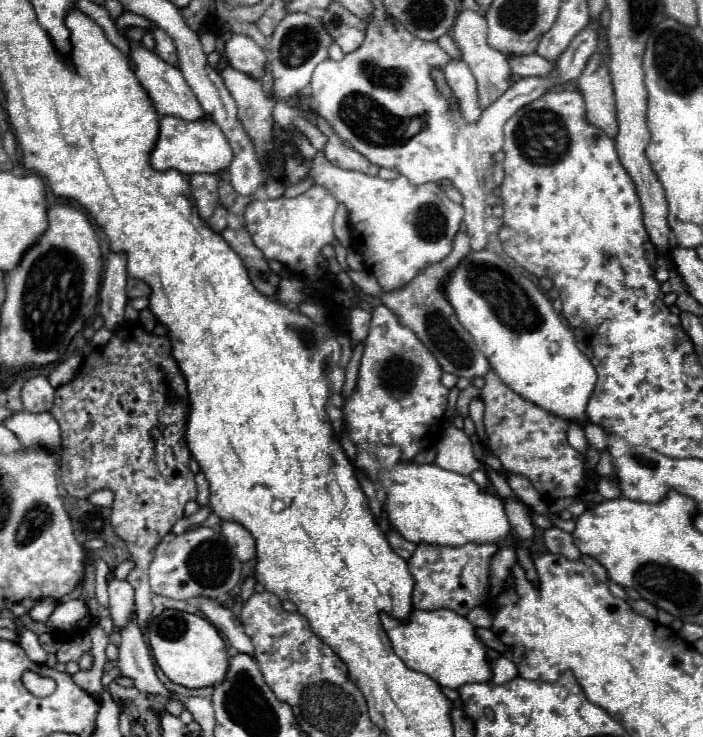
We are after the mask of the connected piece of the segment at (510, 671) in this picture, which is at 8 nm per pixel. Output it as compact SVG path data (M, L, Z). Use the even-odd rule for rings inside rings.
M498 657L492 663L492 673L494 673L492 675L494 683L508 683L508 681L512 681L518 675L518 669L508 657Z

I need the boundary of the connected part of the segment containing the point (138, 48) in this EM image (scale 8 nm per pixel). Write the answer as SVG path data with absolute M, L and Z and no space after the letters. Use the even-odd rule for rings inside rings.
M130 43L130 49L132 49L130 51L130 59L136 63L136 77L138 77L140 85L146 89L154 109L160 115L174 115L174 117L180 117L184 121L198 121L198 119L204 117L204 111L202 111L196 95L188 87L188 83L184 81L184 75L180 73L178 67L168 65L154 51L148 51L140 43Z

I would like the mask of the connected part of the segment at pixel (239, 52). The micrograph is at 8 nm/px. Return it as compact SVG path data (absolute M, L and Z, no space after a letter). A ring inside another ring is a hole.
M232 35L230 41L226 43L224 55L228 57L230 65L240 73L252 79L262 79L266 67L266 53L250 37Z

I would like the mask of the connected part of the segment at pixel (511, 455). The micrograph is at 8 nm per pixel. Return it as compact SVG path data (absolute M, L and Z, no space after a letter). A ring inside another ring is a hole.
M488 371L484 381L486 383L480 391L480 399L486 405L484 427L488 449L502 461L504 469L528 477L546 503L554 503L556 499L564 497L580 497L580 493L586 489L584 457L568 445L568 421L516 395L494 371Z

